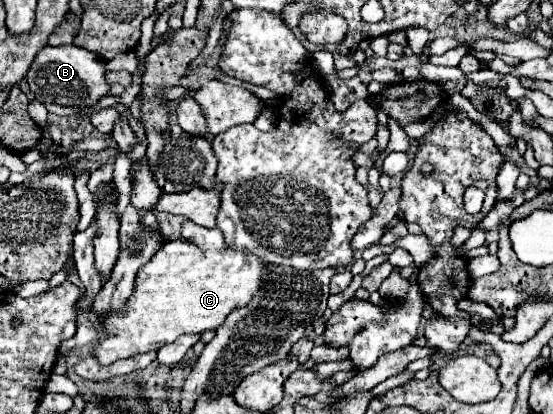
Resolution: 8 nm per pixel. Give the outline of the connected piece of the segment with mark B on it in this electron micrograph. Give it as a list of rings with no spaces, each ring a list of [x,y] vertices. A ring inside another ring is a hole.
[[[47,45],[33,61],[27,83],[35,93],[35,99],[41,101],[49,113],[55,115],[79,115],[81,111],[97,105],[103,97],[109,95],[109,81],[105,79],[105,63],[93,53],[79,49],[77,45]]]

